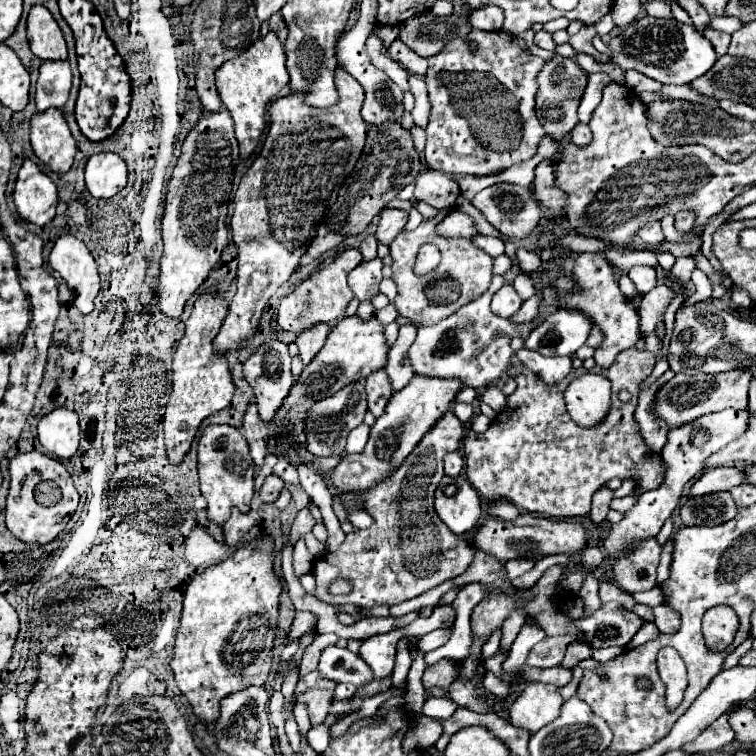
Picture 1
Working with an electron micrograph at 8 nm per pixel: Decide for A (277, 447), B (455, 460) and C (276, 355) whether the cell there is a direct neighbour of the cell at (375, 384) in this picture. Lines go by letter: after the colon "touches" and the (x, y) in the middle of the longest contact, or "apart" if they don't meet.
A: touches (373, 371)
B: apart
C: apart

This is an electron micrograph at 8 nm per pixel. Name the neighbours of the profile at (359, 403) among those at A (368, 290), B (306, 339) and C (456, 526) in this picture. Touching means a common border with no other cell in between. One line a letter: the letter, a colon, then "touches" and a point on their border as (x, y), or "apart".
A: apart
B: apart
C: apart

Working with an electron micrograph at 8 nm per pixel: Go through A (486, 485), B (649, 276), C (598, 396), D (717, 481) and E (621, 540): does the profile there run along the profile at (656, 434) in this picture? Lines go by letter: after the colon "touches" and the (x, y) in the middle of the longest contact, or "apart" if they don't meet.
A: touches (638, 428)
B: apart
C: apart
D: apart
E: touches (665, 442)

